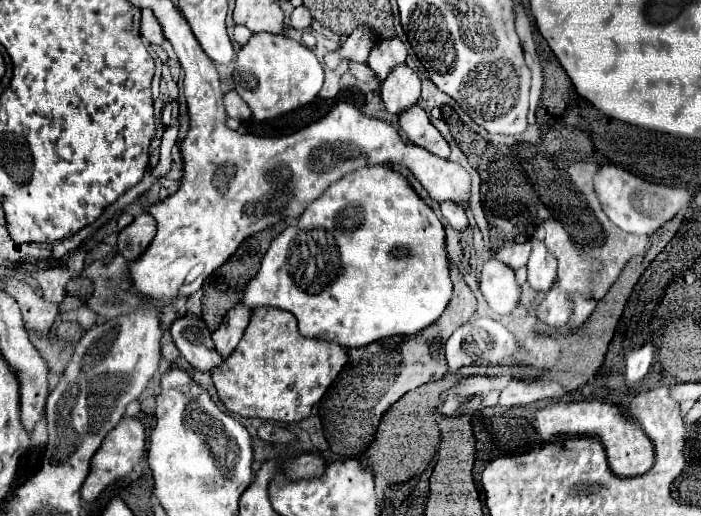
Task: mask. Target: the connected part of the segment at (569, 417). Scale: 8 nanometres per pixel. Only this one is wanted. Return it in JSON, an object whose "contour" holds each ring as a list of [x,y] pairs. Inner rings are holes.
{"contour":[[[585,400],[585,402],[571,402],[571,404],[551,404],[543,410],[537,412],[535,416],[535,428],[541,434],[543,440],[551,440],[553,436],[559,434],[573,434],[573,436],[597,436],[601,438],[607,454],[609,454],[609,466],[617,476],[623,478],[631,478],[631,476],[641,476],[645,474],[653,460],[653,446],[651,440],[647,438],[647,434],[635,426],[633,422],[629,422],[627,418],[623,418],[621,410],[613,404],[601,402],[601,400]]]}

